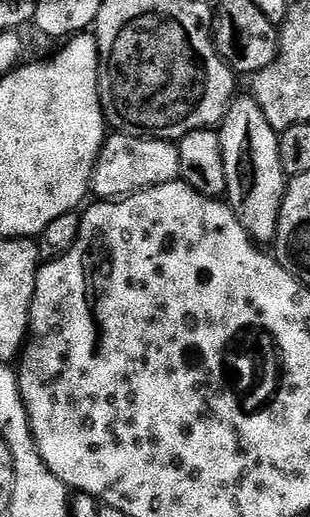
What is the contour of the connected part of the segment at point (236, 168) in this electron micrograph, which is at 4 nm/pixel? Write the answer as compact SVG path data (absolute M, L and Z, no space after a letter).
M247 93L242 95L231 100L231 108L218 128L221 153L225 153L225 199L237 221L241 221L245 233L249 233L249 237L260 245L271 245L275 242L277 221L289 177L281 169L279 132L270 127L254 97Z

